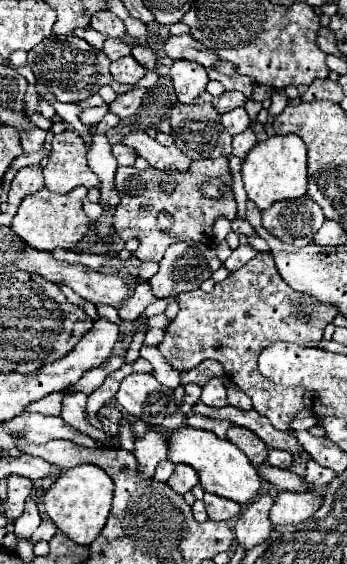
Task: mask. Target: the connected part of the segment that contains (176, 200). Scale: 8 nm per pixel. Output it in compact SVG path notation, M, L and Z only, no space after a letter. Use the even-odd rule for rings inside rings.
M217 157L217 159L199 159L191 163L191 171L187 173L179 173L179 171L159 171L159 169L145 169L139 171L135 167L119 167L117 175L115 175L115 187L119 191L121 197L121 205L115 213L115 231L123 241L129 239L139 239L139 247L135 251L135 257L139 261L161 261L165 249L175 243L175 241L187 241L193 239L196 243L211 243L211 235L213 235L213 225L217 217L227 217L233 220L237 217L237 203L231 191L231 173L227 167L227 157ZM211 177L221 177L227 183L227 193L223 199L205 199L199 193L199 187L203 181L211 179Z

